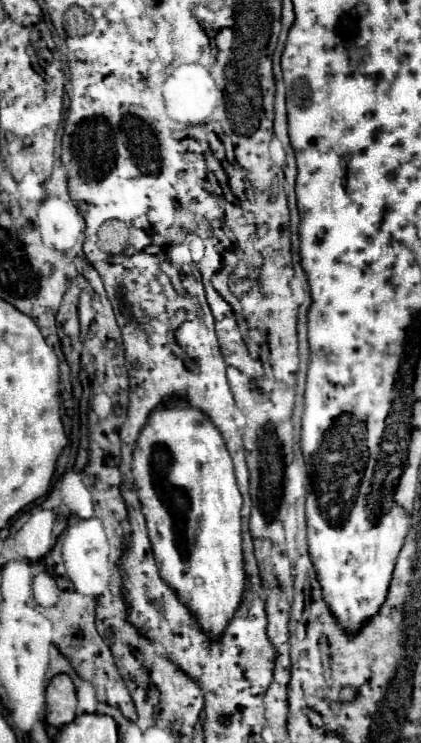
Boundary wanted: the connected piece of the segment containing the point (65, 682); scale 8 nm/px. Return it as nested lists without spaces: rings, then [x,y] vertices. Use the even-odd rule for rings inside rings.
[[[57,675],[47,685],[47,717],[45,721],[53,727],[63,727],[75,719],[75,687],[67,675]]]

